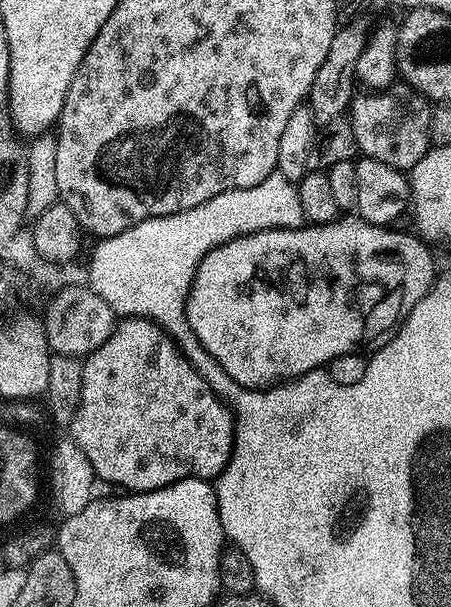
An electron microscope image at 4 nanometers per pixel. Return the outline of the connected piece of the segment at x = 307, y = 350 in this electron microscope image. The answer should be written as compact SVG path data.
M357 215L343 216L328 225L307 223L300 229L265 229L259 233L243 233L236 239L217 245L215 249L208 251L208 255L204 255L204 259L198 264L198 270L186 300L186 318L196 339L200 339L204 351L208 351L208 355L212 355L212 359L216 359L216 363L220 363L220 367L228 371L228 375L234 382L244 389L265 390L279 383L289 383L300 379L313 369L329 366L330 361L340 355L382 348L398 332L403 321L412 311L412 307L420 303L423 292L430 288L432 280L430 262L434 257L430 254L429 248L431 249L431 246L413 232L384 225L373 225L363 221Z

